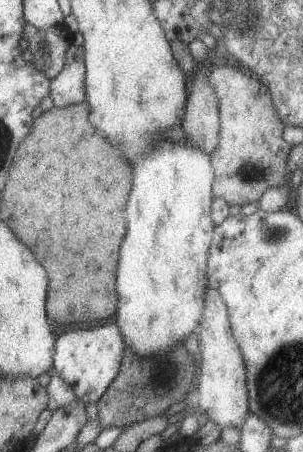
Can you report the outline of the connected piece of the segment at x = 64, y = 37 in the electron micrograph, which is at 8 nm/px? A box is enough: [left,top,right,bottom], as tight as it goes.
[23,23,72,79]

